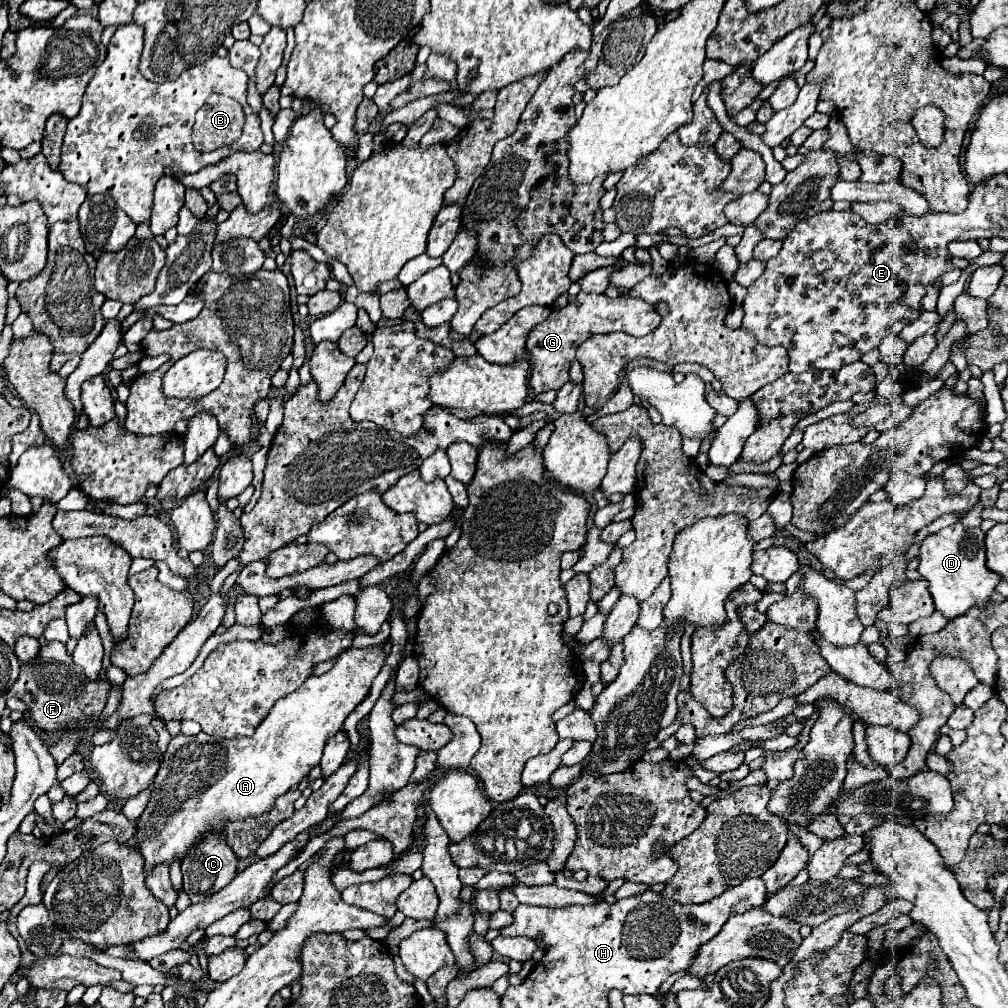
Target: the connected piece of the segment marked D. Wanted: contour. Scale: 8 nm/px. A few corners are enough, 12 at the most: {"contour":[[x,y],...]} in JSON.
{"contour":[[950,525],[922,541],[918,571],[948,621],[990,605],[1002,577],[984,533]]}

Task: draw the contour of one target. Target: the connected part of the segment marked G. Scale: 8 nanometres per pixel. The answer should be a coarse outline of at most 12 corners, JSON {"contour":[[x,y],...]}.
{"contour":[[578,293],[528,335],[534,393],[560,389],[590,335],[644,337],[640,297]]}

